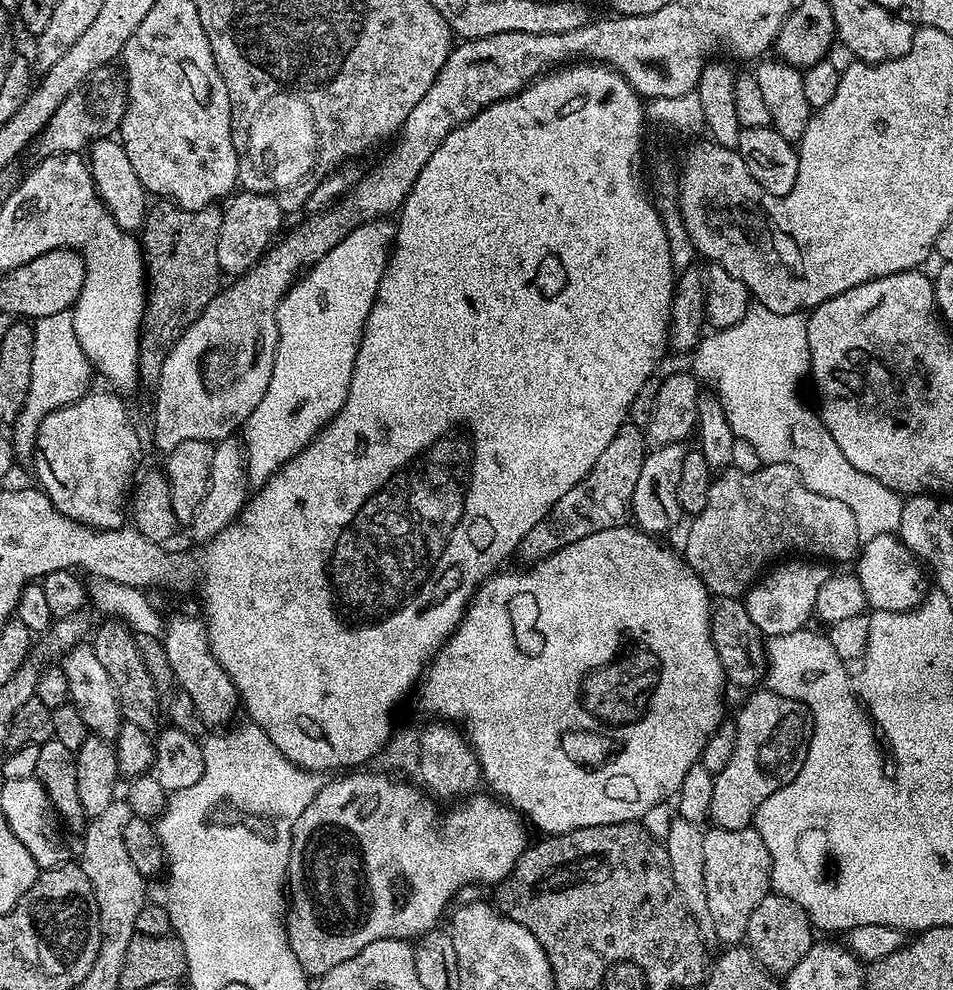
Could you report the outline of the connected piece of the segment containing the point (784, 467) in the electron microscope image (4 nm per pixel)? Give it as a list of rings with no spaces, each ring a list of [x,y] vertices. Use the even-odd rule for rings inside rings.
[[[764,464],[753,472],[743,472],[731,466],[723,469],[713,479],[705,508],[697,516],[691,517],[691,520],[693,526],[682,554],[688,565],[695,570],[696,576],[707,586],[709,593],[715,597],[738,598],[745,595],[769,565],[789,554],[852,562],[862,544],[858,522],[854,522],[854,514],[846,502],[814,494],[814,490],[802,482],[798,470],[789,464]]]

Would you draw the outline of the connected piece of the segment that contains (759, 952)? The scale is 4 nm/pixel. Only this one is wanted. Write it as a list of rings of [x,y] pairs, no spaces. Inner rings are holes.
[[[769,894],[754,906],[746,926],[746,947],[761,966],[771,974],[786,974],[806,958],[814,943],[814,929],[808,915],[796,902],[785,896]]]

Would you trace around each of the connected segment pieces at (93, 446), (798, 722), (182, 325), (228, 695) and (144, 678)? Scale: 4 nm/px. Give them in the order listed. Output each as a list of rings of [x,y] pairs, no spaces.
[[[89,391],[80,400],[47,414],[38,428],[34,455],[39,487],[48,493],[55,508],[76,523],[97,530],[125,527],[126,505],[134,484],[132,475],[140,464],[140,436],[128,417],[128,408],[118,397],[111,396],[116,394],[108,392]]]
[[[756,690],[740,708],[734,717],[736,741],[734,754],[730,754],[730,762],[722,771],[715,773],[714,794],[710,798],[710,820],[715,827],[726,830],[742,830],[753,823],[758,806],[774,794],[783,784],[789,784],[798,774],[802,762],[808,753],[808,743],[812,737],[812,716],[804,705],[785,696],[779,696],[771,690]]]
[[[156,202],[149,207],[148,217],[144,220],[142,229],[142,251],[144,261],[146,263],[146,288],[148,291],[148,304],[144,308],[144,326],[140,329],[140,380],[148,383],[148,386],[155,385],[160,371],[162,370],[162,362],[166,362],[166,354],[170,354],[170,350],[178,342],[178,338],[182,338],[182,334],[195,322],[202,314],[202,310],[206,310],[206,306],[210,306],[210,302],[220,291],[222,287],[222,273],[218,266],[218,234],[222,234],[222,218],[223,211],[219,207],[203,208],[202,210],[186,210],[180,208],[177,204],[171,202]]]
[[[168,616],[162,641],[169,658],[170,669],[175,676],[175,683],[181,691],[190,694],[194,706],[198,706],[198,714],[202,714],[202,722],[212,730],[219,729],[216,728],[219,724],[231,725],[237,719],[236,708],[238,712],[242,701],[230,674],[226,674],[218,658],[214,658],[208,641],[208,629],[203,619],[196,617],[195,620],[192,616]]]
[[[107,619],[92,638],[92,645],[98,662],[106,669],[106,674],[111,675],[111,680],[115,684],[116,696],[119,699],[121,719],[128,724],[134,724],[147,732],[155,731],[158,722],[158,710],[160,708],[158,699],[160,693],[155,682],[142,660],[141,653],[136,644],[136,637],[132,630],[123,621],[118,619]]]

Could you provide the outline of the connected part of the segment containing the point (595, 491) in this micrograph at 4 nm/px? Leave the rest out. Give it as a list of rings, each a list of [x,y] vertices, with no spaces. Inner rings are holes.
[[[625,422],[618,430],[618,434],[614,434],[614,442],[610,442],[610,446],[606,446],[606,450],[602,450],[602,458],[598,458],[598,462],[594,462],[590,474],[586,474],[586,478],[582,478],[582,482],[578,482],[578,486],[574,486],[574,490],[570,490],[565,496],[558,498],[558,502],[546,514],[546,518],[542,518],[542,522],[538,522],[538,526],[531,528],[530,534],[526,534],[526,538],[522,538],[518,556],[528,560],[524,562],[545,560],[550,554],[562,550],[562,546],[570,546],[570,542],[578,542],[578,538],[586,538],[586,534],[598,534],[598,530],[625,527],[632,515],[634,486],[638,486],[638,474],[642,474],[642,462],[645,455],[645,433],[635,424]]]

